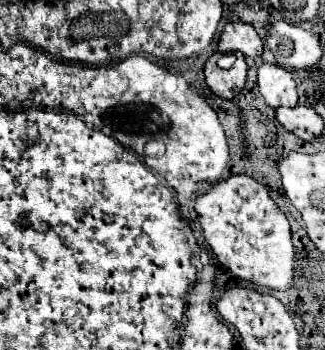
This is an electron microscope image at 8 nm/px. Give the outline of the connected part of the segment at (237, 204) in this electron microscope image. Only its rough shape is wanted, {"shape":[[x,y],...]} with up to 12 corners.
{"shape":[[229,176],[197,198],[233,276],[293,286],[289,222],[261,182]]}

